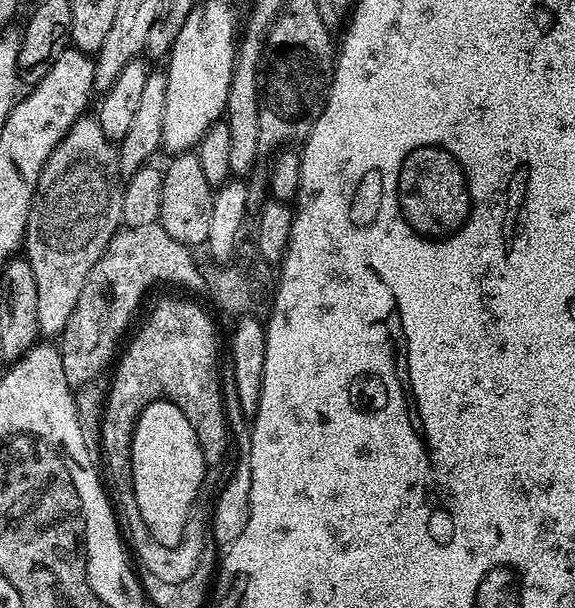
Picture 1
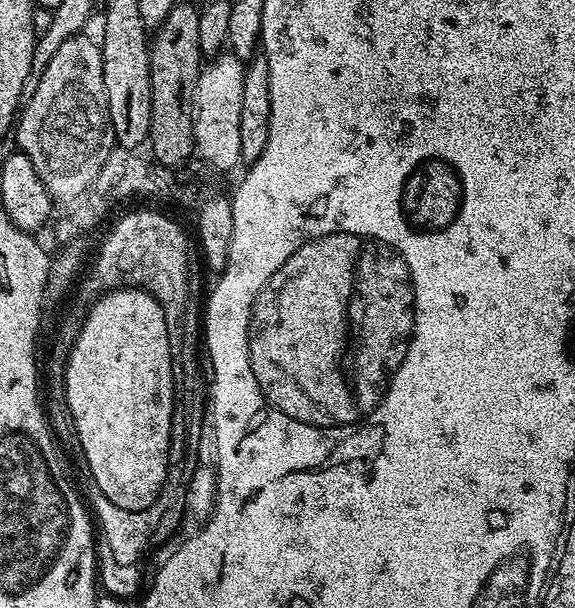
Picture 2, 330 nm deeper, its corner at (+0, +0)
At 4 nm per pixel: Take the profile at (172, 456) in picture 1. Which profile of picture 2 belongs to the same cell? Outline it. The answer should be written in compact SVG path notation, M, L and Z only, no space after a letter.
M121 286L113 288L111 291L105 292L98 300L87 309L87 316L84 319L84 324L81 326L80 333L77 336L77 340L73 343L71 352L68 353L68 362L64 365L64 401L68 403L68 410L73 414L74 426L77 428L78 439L82 444L82 450L85 451L86 461L90 464L90 471L94 474L94 482L98 484L98 490L102 490L102 494L106 494L106 498L110 498L110 502L114 502L114 506L122 506L122 510L130 510L131 512L137 512L138 510L146 510L154 503L155 500L160 497L160 491L162 486L166 482L168 477L168 457L173 451L174 439L172 437L172 404L173 404L173 385L172 385L172 366L171 366L171 354L170 354L170 342L168 341L167 332L167 318L163 314L163 309L160 306L160 302L154 299L150 293L145 292L143 288Z

